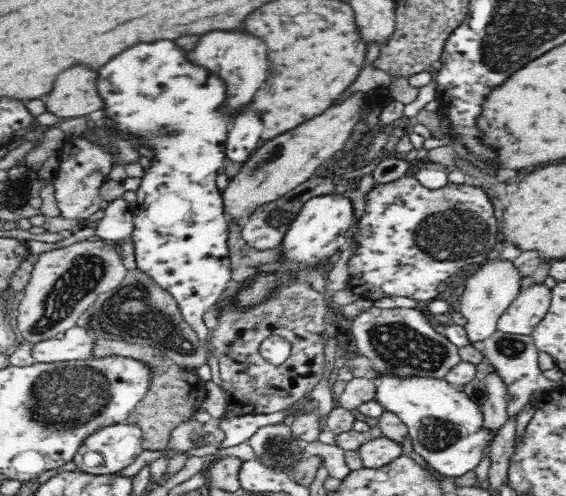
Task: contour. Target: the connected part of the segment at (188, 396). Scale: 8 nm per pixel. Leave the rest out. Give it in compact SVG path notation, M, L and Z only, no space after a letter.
M97 337L93 357L110 356L137 359L151 369L151 382L146 395L123 423L137 425L142 430L142 448L148 449L148 451L166 449L172 431L181 423L190 420L200 410L205 392L205 382L200 379L196 370L178 366L169 354L161 352L158 347Z

